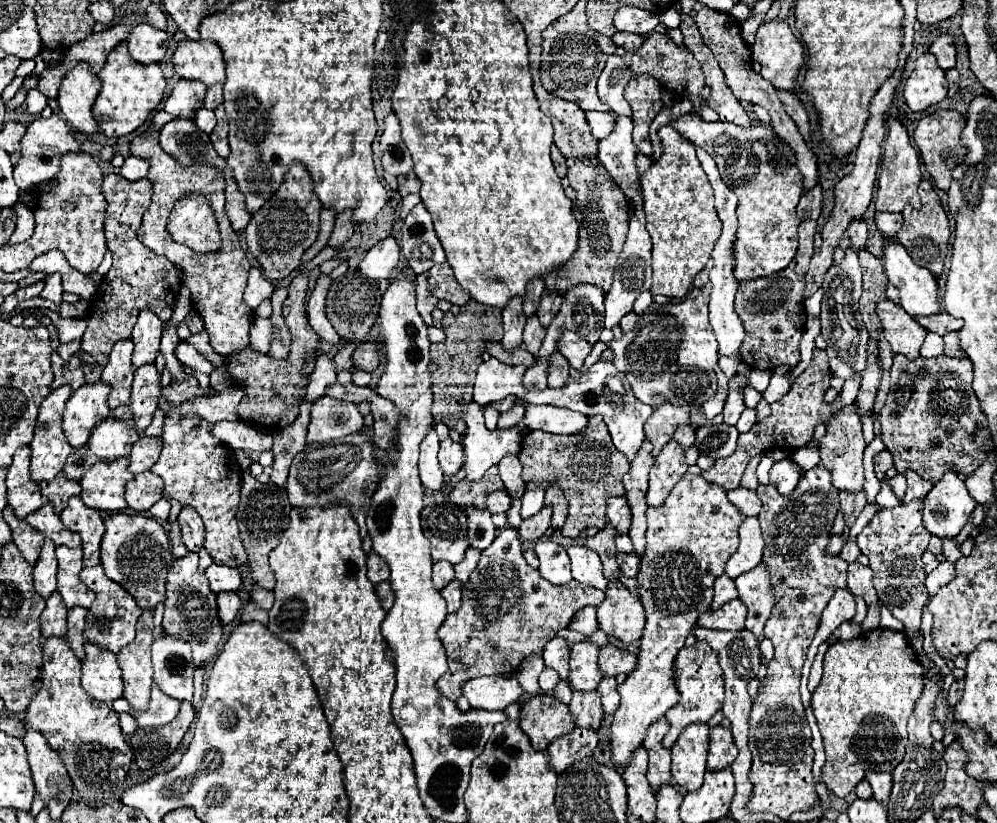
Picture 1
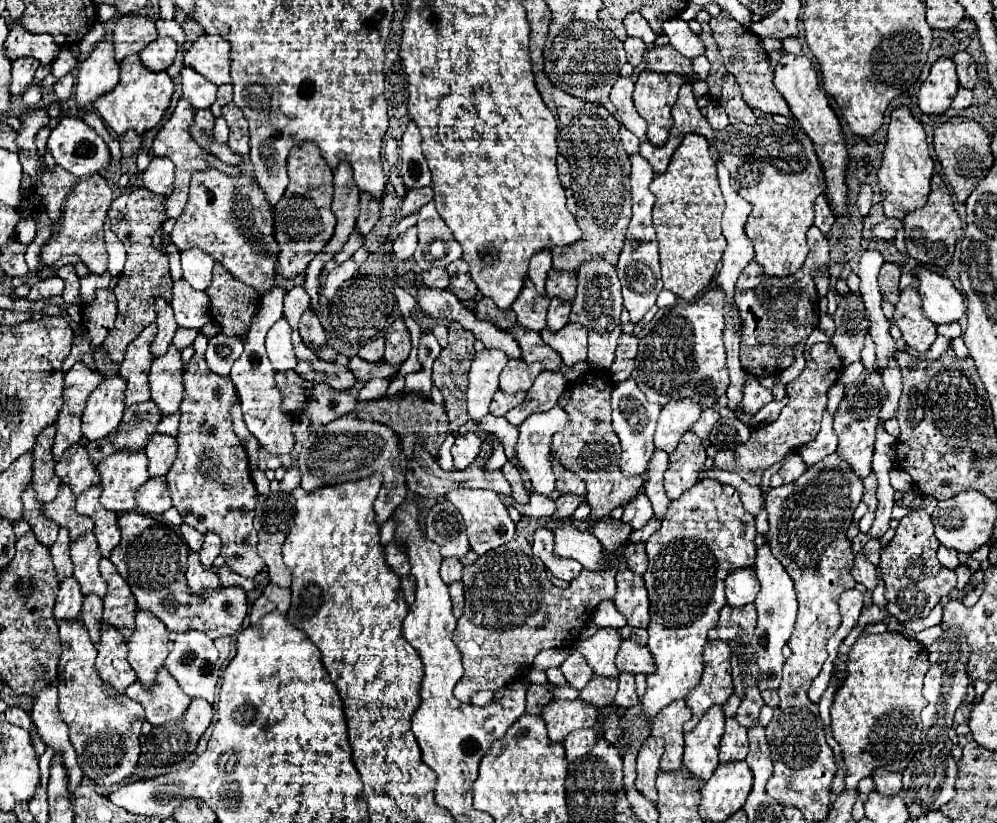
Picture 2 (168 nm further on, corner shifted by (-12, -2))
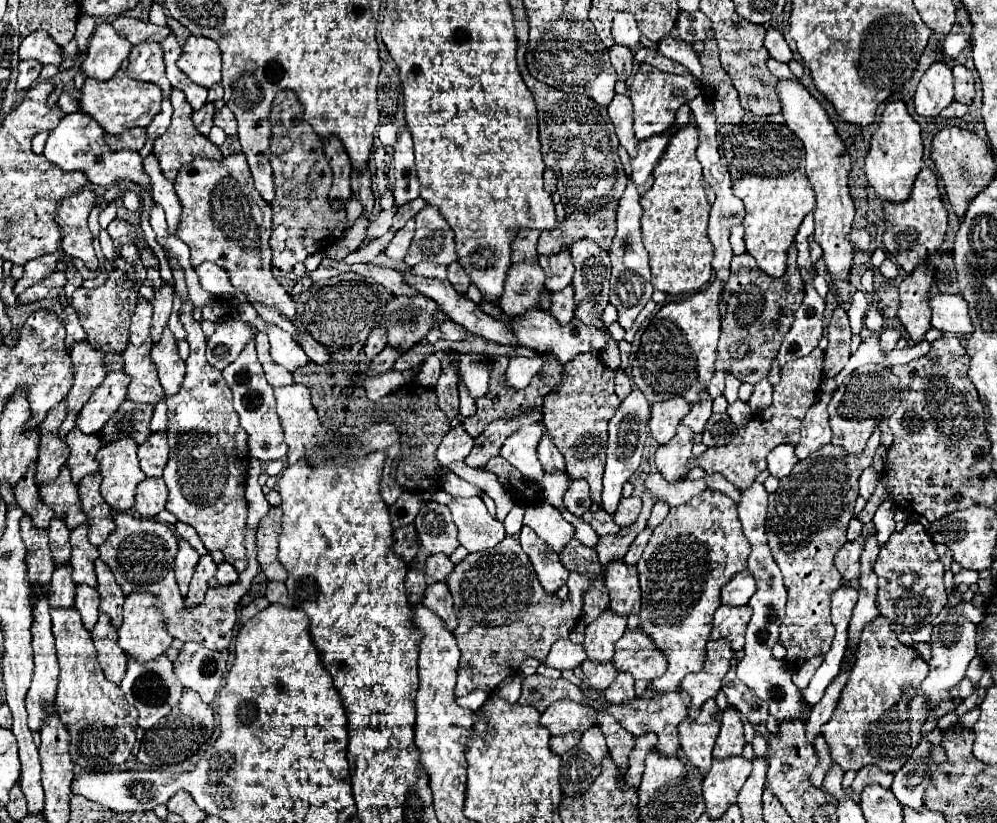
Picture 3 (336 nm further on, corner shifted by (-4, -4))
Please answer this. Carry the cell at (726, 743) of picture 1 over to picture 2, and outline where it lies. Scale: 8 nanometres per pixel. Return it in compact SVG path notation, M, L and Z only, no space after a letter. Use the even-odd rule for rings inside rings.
M733 717L727 719L727 723L725 723L725 735L723 735L723 739L721 739L719 761L721 761L721 763L741 761L741 759L747 757L747 751L749 751L747 729L741 727Z

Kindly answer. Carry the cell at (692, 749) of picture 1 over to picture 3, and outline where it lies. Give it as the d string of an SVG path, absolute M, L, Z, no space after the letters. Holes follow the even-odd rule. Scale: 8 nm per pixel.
M711 699L703 705L697 719L685 719L679 725L679 743L685 759L701 773L711 767L711 751L721 727L721 711Z

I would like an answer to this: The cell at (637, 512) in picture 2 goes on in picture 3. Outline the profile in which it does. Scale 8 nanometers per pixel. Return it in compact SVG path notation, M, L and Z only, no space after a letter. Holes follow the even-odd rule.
M627 497L627 499L621 499L617 511L613 513L613 519L619 527L627 527L627 525L635 523L639 513L641 513L641 499L639 497Z

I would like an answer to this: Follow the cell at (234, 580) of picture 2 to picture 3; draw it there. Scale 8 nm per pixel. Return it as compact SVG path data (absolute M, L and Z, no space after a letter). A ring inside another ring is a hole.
M223 561L223 563L217 565L217 573L215 573L215 577L209 581L209 585L211 585L211 587L231 585L231 583L235 583L235 581L239 581L239 575L237 575L235 567L233 567L231 563Z

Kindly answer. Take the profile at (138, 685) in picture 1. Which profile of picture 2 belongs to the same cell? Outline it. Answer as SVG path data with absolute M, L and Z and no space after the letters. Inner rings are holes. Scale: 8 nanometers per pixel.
M139 609L135 613L135 631L129 637L129 665L135 669L143 687L151 687L159 667L169 653L169 631L161 619L155 619L149 611Z

